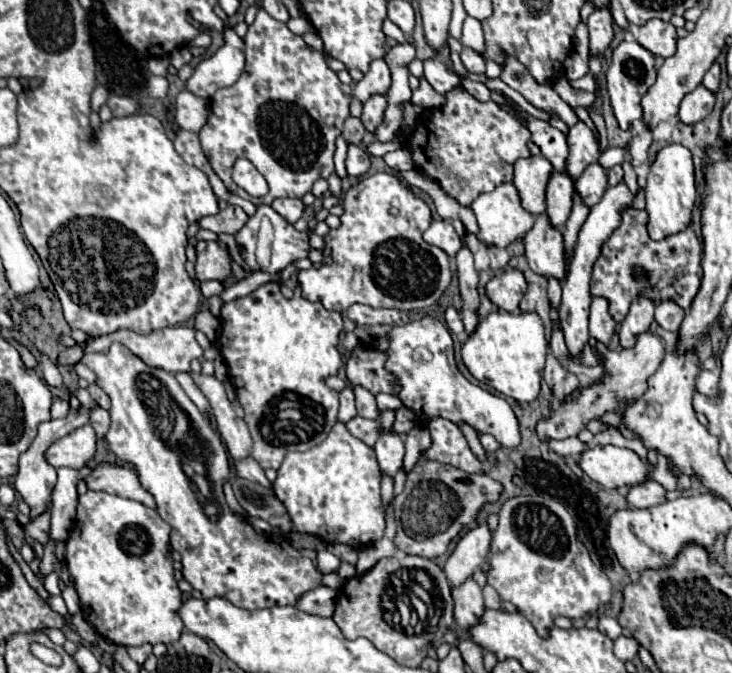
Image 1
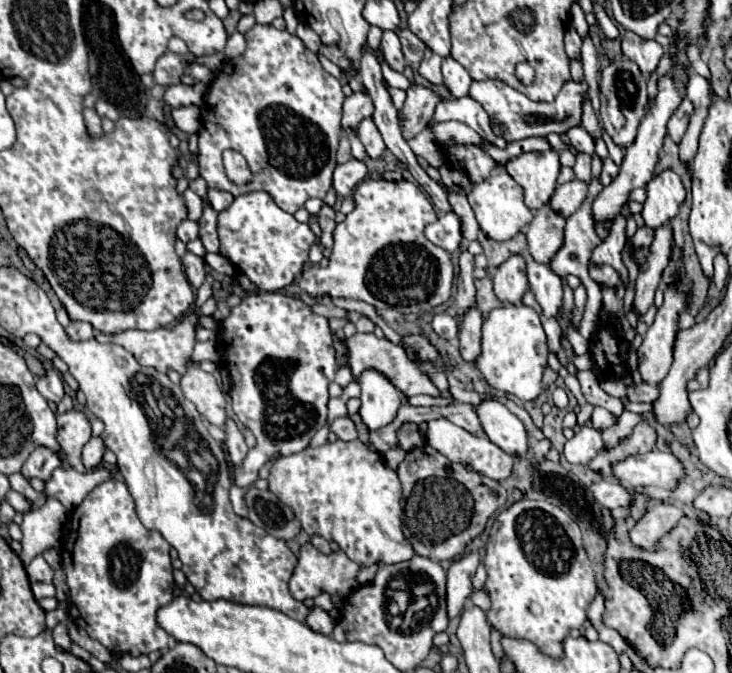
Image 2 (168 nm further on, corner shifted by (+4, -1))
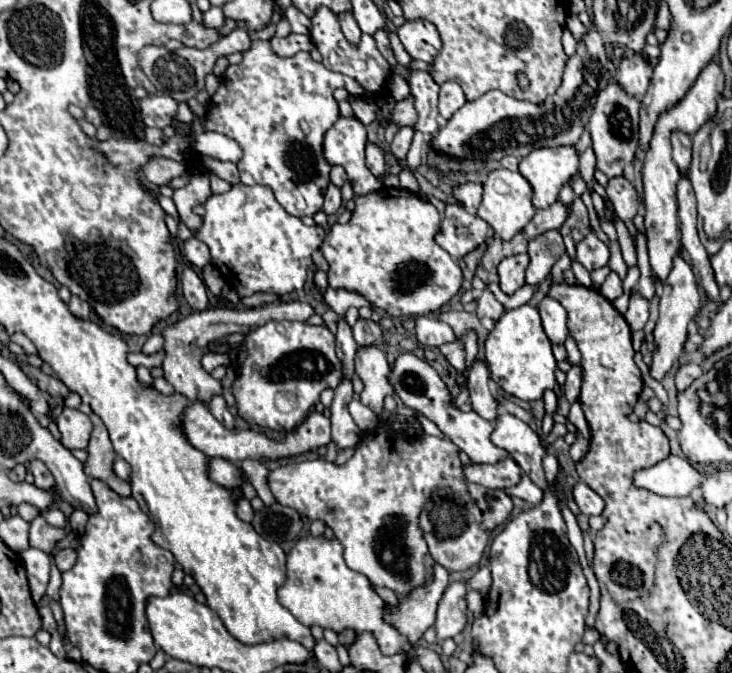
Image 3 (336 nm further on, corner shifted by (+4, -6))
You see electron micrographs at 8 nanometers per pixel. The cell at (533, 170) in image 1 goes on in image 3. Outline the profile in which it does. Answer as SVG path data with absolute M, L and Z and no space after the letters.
M539 148L521 158L519 172L533 188L533 206L547 208L557 200L561 186L577 172L579 156L575 148Z

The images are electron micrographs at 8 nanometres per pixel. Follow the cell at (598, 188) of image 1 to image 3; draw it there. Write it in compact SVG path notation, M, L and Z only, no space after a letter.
M557 200L549 208L537 210L537 214L533 216L533 220L527 224L525 232L529 234L529 238L535 238L537 234L547 232L547 230L559 230L561 224L565 222L569 210L571 210L571 204L563 204L561 200Z

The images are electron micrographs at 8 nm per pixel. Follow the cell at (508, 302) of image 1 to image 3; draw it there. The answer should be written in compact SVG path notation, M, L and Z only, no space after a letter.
M517 254L501 260L499 264L499 280L501 280L501 290L505 294L513 294L521 286L525 286L525 268L529 264L527 254Z

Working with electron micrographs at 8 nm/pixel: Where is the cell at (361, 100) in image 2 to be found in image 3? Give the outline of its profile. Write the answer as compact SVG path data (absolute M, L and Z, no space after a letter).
M357 116L339 118L325 134L325 158L329 164L341 164L353 182L355 196L375 192L383 184L365 166L367 128Z

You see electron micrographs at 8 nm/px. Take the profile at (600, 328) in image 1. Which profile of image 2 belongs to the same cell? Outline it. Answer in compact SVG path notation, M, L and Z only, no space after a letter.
M589 263L589 275L597 283L603 283L603 287L613 287L613 285L619 283L619 275L611 265L593 265L593 263Z

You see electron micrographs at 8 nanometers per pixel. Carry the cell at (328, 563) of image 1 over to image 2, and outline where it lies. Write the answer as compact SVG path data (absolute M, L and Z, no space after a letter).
M311 543L301 545L295 571L289 579L289 591L297 601L315 599L321 593L339 593L343 587L343 569L339 553L329 555L315 549Z

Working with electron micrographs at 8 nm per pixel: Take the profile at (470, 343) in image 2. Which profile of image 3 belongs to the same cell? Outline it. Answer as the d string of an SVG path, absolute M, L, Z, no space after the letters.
M479 358L473 360L469 378L467 378L467 388L469 388L469 398L473 404L473 410L483 416L485 420L493 422L497 418L497 402L493 398L493 386L489 386L489 370L487 364Z

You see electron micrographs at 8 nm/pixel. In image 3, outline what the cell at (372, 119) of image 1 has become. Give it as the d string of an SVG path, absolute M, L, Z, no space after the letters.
M369 142L369 144L367 144L367 168L369 168L375 176L379 176L379 174L385 172L385 152L383 152L383 148L381 148L379 144L375 144L375 142Z

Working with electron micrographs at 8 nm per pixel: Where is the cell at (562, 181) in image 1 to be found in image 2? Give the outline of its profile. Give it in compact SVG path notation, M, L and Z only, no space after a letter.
M549 205L541 207L527 227L529 255L537 263L549 263L561 249L565 231L565 219L557 215Z

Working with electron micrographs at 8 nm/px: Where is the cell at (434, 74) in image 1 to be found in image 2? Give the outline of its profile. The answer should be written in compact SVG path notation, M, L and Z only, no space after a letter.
M411 85L411 89L407 89L407 99L399 109L399 127L407 141L427 127L437 103L437 95L421 85Z

